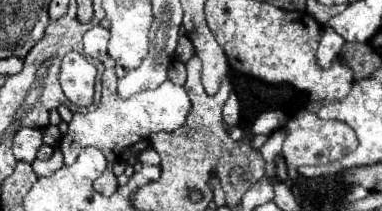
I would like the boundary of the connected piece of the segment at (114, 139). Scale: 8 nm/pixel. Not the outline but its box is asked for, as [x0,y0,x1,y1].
[61,18,191,195]

